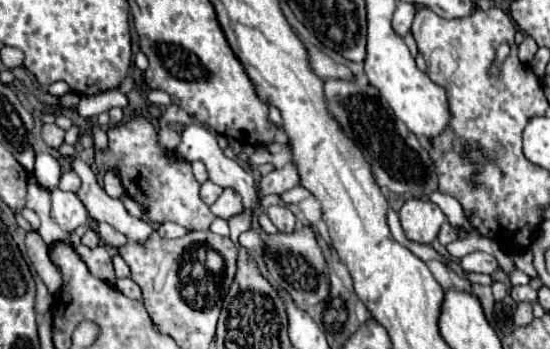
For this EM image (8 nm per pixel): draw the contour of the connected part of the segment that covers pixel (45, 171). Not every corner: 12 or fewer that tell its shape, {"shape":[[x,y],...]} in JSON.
{"shape":[[36,154],[34,174],[44,190],[54,190],[60,164],[50,154]]}

